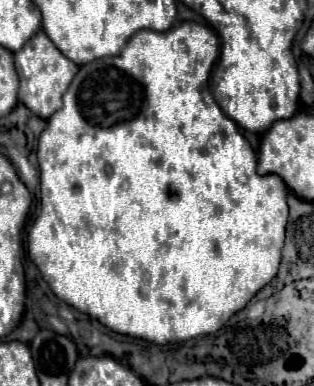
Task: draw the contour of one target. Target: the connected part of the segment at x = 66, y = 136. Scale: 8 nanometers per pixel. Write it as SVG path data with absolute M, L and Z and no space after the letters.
M184 21L166 33L154 33L148 29L138 31L130 37L118 57L104 57L80 67L78 75L64 93L62 109L48 119L48 125L38 139L42 211L28 235L30 257L58 299L98 319L114 333L138 337L158 345L180 343L200 335L216 333L278 273L280 249L284 245L288 221L288 189L278 175L256 173L256 153L240 135L234 121L230 121L214 101L210 77L218 63L218 55L220 43L216 33L210 27L194 21Z

